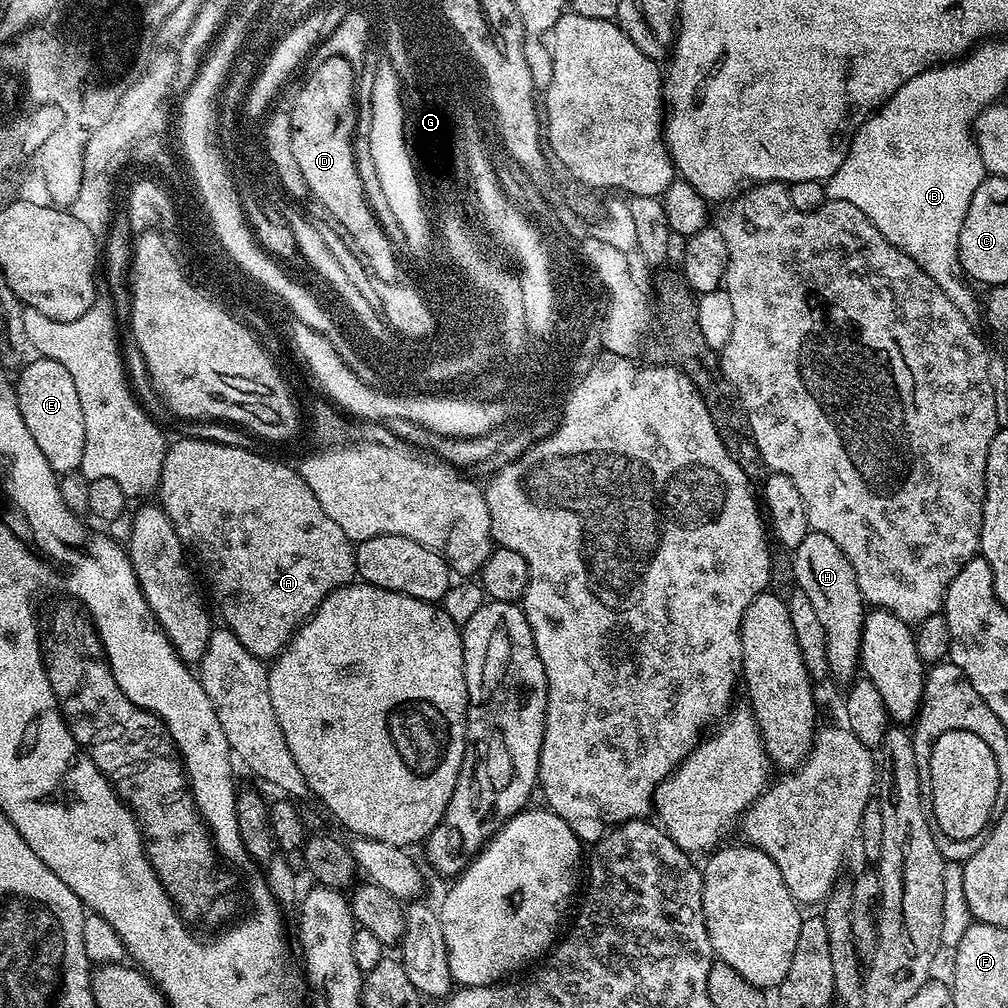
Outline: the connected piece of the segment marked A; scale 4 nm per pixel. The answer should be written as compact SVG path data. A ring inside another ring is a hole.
M185 438L186 440L176 440L167 445L164 450L164 461L162 462L162 474L160 475L160 486L158 489L158 503L161 508L164 509L164 513L168 515L170 518L170 522L174 526L174 530L178 534L178 538L181 542L184 543L187 555L191 557L193 561L196 560L200 563L200 572L199 575L202 577L204 575L203 583L206 585L208 583L207 591L210 593L212 591L212 596L216 599L216 608L220 611L220 616L223 623L227 626L229 630L234 634L234 638L238 638L238 642L242 642L242 646L246 646L246 650L250 650L250 654L254 654L258 657L258 659L263 660L265 662L271 661L273 658L280 655L281 652L284 651L284 647L288 645L288 643L292 640L292 637L296 634L296 629L300 627L301 624L304 623L305 620L308 619L309 616L315 612L316 608L319 604L322 603L326 597L330 595L334 590L338 590L339 588L343 588L344 585L353 583L357 579L356 574L356 553L354 551L353 541L350 541L346 538L346 534L342 534L342 530L338 527L338 522L334 522L334 518L330 518L330 514L326 514L326 510L322 510L322 506L318 503L318 498L314 498L314 490L310 490L310 486L306 486L306 482L301 478L299 471L295 467L292 468L288 464L283 464L280 460L271 460L268 456L259 456L258 453L254 452L251 447L249 448L235 448L233 445L220 445L218 442L214 441L206 441L199 440L195 438Z

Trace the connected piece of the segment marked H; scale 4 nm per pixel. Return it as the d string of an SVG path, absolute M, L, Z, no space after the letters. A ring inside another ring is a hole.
M809 531L808 536L802 538L802 542L794 550L792 569L796 575L795 587L806 594L806 598L810 598L810 603L818 614L818 622L822 622L822 630L826 630L829 673L845 682L851 681L857 675L860 663L866 601L860 593L856 575L846 554L842 554L842 550L838 550L838 546L834 546L834 542L826 538L826 534Z

